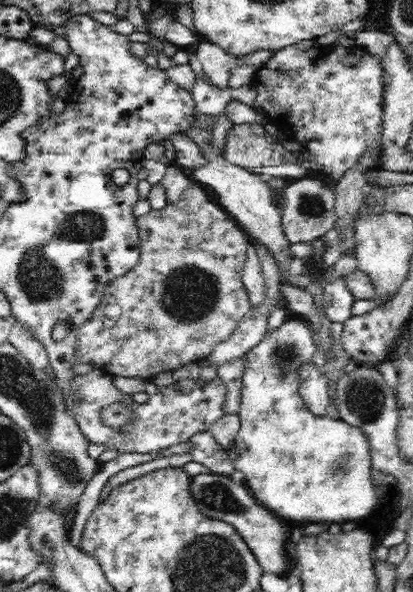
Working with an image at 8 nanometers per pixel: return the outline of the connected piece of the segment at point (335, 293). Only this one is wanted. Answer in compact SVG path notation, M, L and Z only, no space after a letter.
M338 277L324 288L325 316L333 323L346 323L353 314L356 296L351 292L345 277Z

